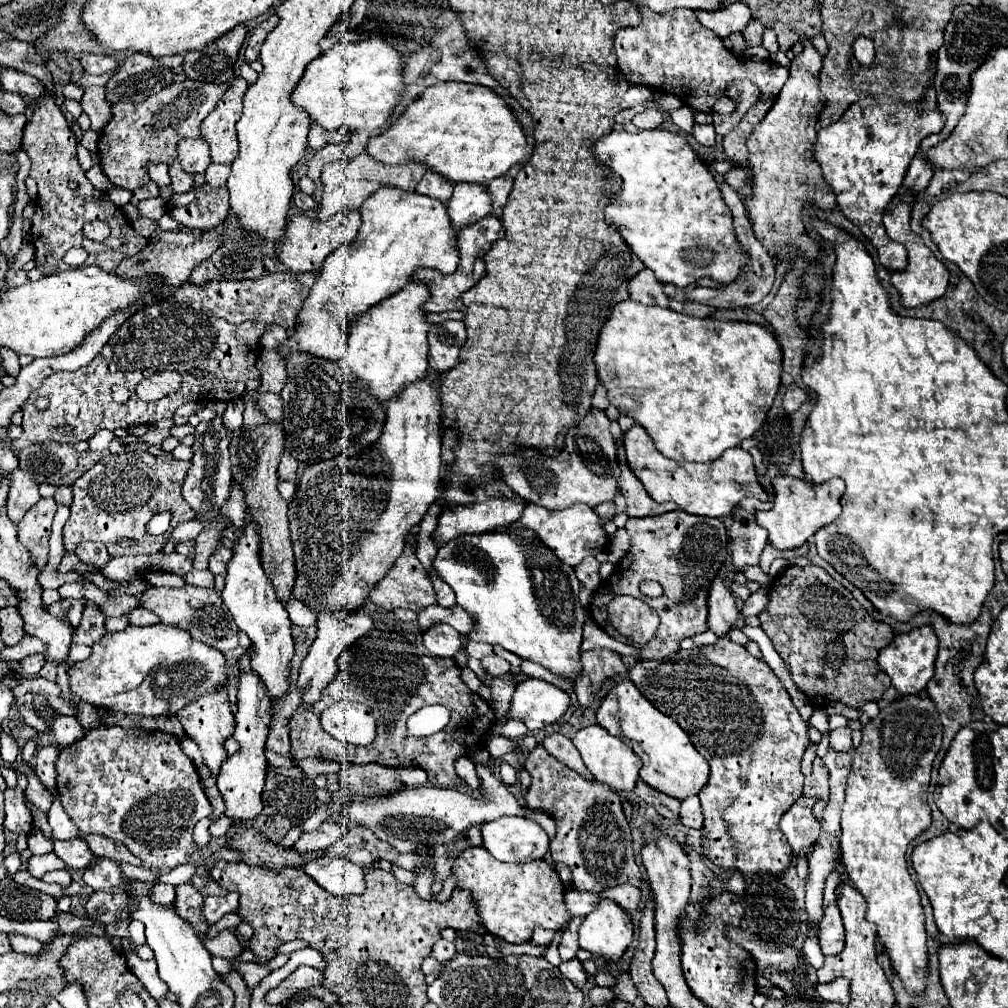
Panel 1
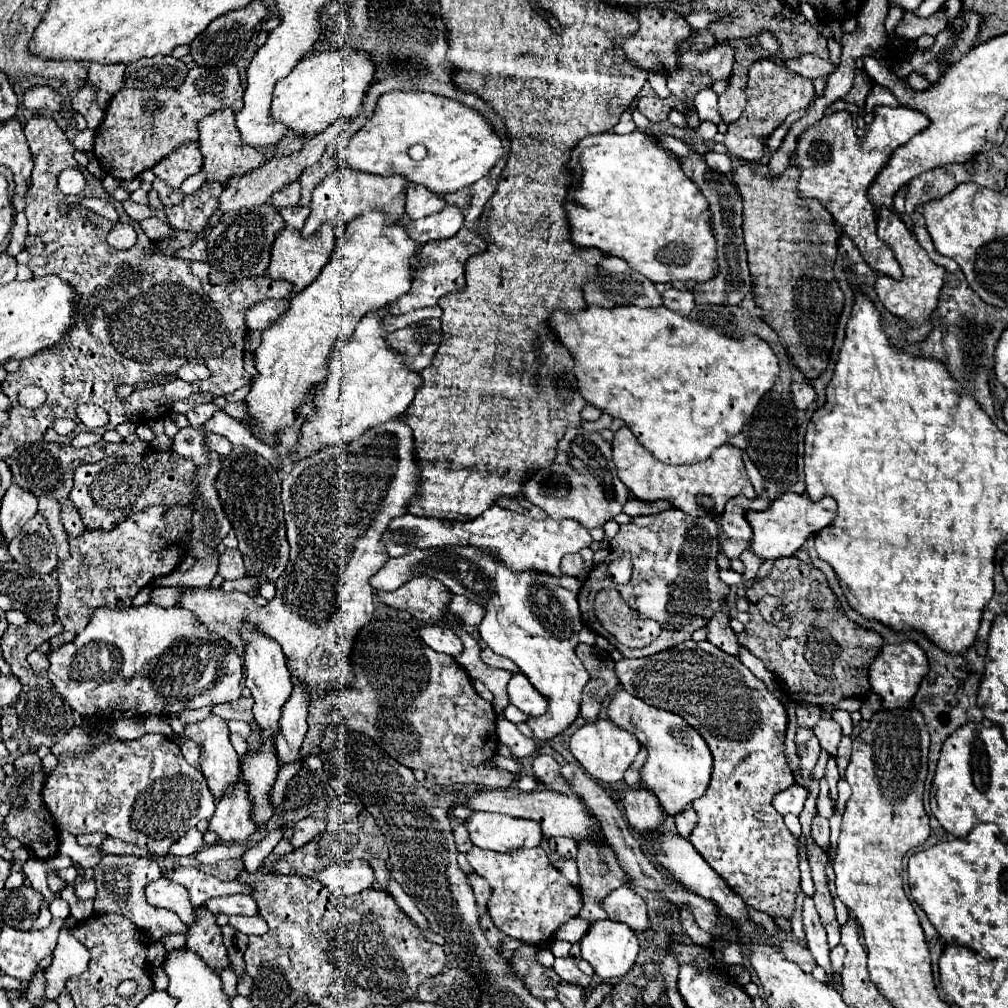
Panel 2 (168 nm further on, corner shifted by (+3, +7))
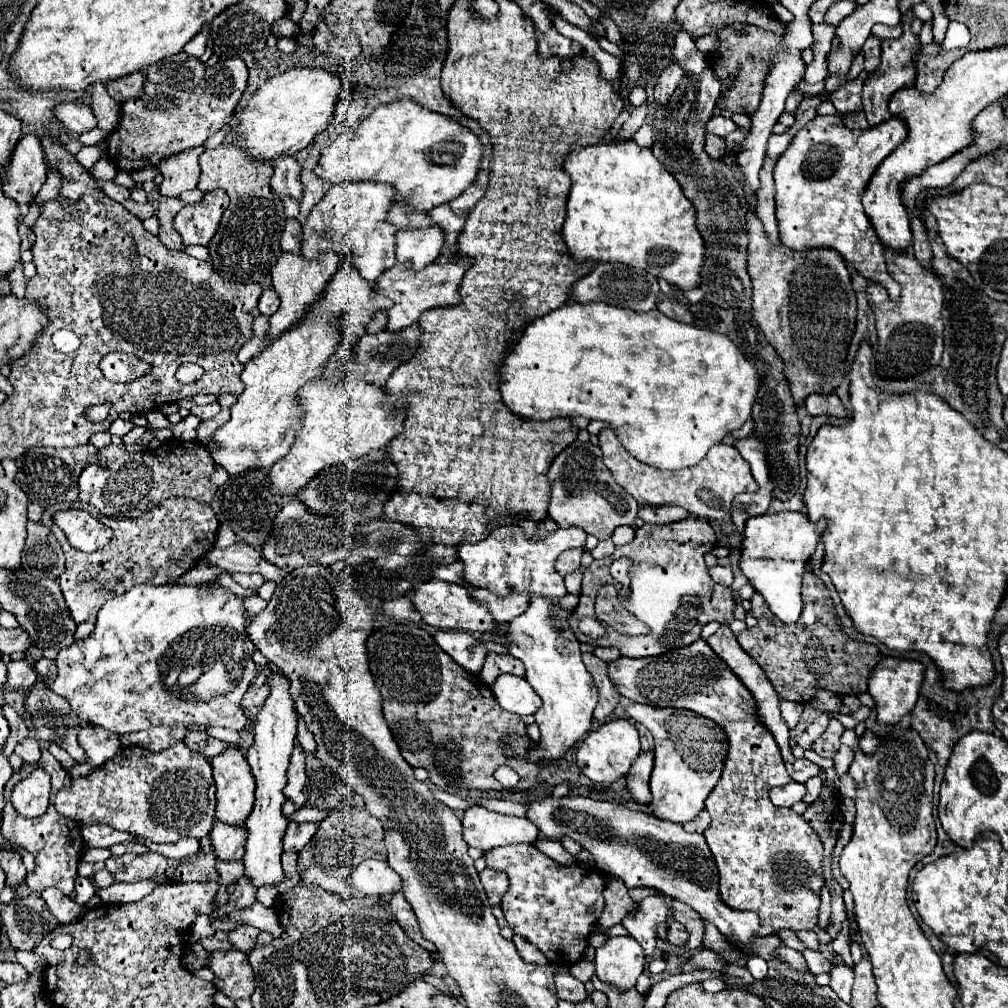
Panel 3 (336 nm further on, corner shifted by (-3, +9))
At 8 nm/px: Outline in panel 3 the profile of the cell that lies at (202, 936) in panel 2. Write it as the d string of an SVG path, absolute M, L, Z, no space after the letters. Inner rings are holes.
M217 951L211 955L207 967L215 973L215 987L229 999L251 999L251 993L255 991L255 975L245 953Z

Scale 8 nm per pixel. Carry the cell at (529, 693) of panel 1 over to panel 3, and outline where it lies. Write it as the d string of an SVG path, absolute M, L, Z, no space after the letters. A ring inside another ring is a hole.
M499 675L491 685L491 693L501 709L517 715L533 715L541 705L541 699L531 685L517 675Z

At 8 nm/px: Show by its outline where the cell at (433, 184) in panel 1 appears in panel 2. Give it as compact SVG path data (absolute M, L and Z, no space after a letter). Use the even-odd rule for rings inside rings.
M409 183L407 185L407 203L405 203L405 213L411 219L421 219L431 213L437 213L445 207L445 199L441 195L433 195L427 187Z

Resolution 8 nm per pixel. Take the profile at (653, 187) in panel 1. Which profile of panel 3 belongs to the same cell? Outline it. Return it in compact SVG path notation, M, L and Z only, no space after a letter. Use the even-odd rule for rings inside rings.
M621 141L621 143L601 143L601 145L591 145L591 147L585 147L581 151L573 151L567 155L565 163L563 163L563 169L565 173L569 173L571 177L571 191L569 191L569 197L567 197L567 217L565 217L565 223L563 223L563 241L567 243L567 249L571 253L571 257L579 259L579 261L593 261L593 263L623 263L627 267L637 267L637 269L645 269L647 273L651 273L653 277L661 277L665 279L671 287L679 287L681 291L687 291L687 289L695 289L699 285L699 271L701 271L701 265L703 265L703 253L705 253L705 247L703 247L703 239L695 227L695 209L691 205L691 201L683 195L679 183L675 181L675 177L671 173L667 173L667 169L653 157L651 149L647 147L639 147L635 141Z

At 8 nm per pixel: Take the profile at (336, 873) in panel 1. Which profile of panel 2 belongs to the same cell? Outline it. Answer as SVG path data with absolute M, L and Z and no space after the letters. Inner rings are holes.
M353 859L345 863L333 863L317 873L317 879L335 895L357 895L363 889L373 887L375 877L367 861Z

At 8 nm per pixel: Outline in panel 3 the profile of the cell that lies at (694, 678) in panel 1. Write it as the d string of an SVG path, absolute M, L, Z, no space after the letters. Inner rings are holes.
M695 641L687 647L647 657L631 659L619 657L607 663L607 675L619 695L653 707L681 707L691 709L711 721L715 721L729 735L729 757L725 761L723 775L705 801L705 809L711 815L711 827L705 831L705 839L713 851L719 869L719 897L735 911L753 911L761 919L759 935L773 935L781 929L811 931L817 925L819 891L825 887L823 881L823 843L819 835L807 825L807 821L793 809L775 807L769 799L769 791L779 785L787 785L791 777L785 771L779 747L773 735L759 723L755 715L755 701L747 687L727 669L727 665L715 657L715 651L703 641Z

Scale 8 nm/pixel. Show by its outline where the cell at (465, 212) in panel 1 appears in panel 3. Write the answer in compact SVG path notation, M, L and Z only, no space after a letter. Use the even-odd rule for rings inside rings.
M439 227L429 229L399 229L395 233L395 257L397 263L407 269L423 269L441 255L443 231Z

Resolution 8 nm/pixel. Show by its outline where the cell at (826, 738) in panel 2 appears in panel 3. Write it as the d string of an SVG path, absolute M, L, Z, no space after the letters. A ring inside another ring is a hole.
M831 719L831 723L829 723L829 727L825 729L823 737L819 737L819 739L811 745L811 749L813 749L817 755L821 755L821 757L833 759L835 753L839 751L839 747L841 747L841 741L839 741L839 739L841 739L843 731L845 731L845 727L843 727L837 719Z

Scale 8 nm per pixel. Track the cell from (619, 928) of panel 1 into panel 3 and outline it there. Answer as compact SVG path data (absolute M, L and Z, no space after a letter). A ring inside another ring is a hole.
M611 937L595 951L595 975L619 991L633 989L643 967L643 949L633 937Z

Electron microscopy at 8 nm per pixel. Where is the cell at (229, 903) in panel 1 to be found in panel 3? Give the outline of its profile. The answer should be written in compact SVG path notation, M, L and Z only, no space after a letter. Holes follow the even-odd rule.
M253 903L249 909L243 909L243 911L237 909L231 915L227 915L227 919L237 919L245 925L259 927L261 931L267 931L273 937L283 935L283 925L279 925L279 917L277 917L275 909L267 909L261 903Z

